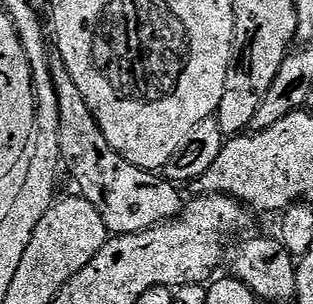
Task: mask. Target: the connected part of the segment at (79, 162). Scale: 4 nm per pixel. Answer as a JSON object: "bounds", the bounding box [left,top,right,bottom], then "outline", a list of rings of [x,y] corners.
{"bounds":[51,56,185,235],"outline":[[[58,56],[51,58],[51,75],[57,92],[59,109],[59,157],[62,165],[75,177],[78,193],[101,212],[105,228],[112,235],[145,232],[163,222],[179,217],[185,202],[179,199],[180,187],[158,173],[142,170],[125,160],[105,140],[99,121],[89,112],[85,96],[81,96],[73,76]]]}

